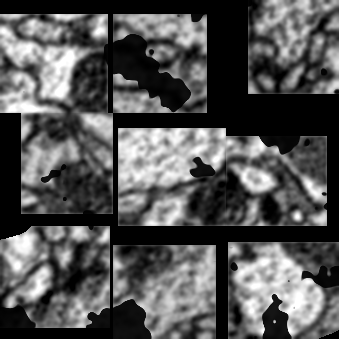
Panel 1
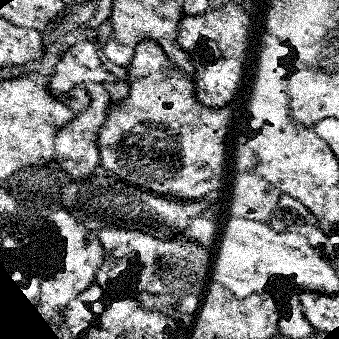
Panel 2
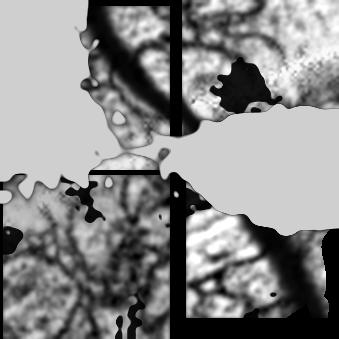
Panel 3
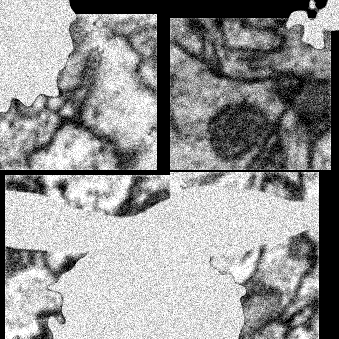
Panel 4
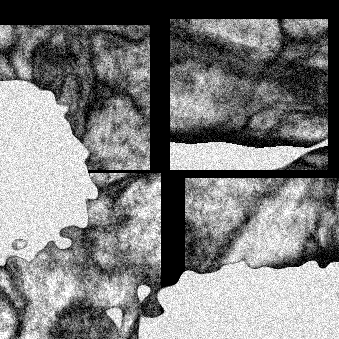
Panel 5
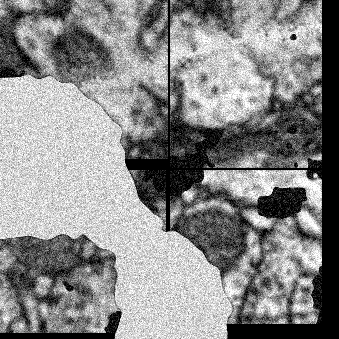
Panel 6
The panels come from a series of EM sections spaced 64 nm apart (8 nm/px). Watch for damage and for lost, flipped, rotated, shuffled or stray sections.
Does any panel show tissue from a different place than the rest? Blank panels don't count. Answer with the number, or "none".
1

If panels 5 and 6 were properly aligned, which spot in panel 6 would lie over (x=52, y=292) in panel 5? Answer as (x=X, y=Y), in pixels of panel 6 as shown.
(x=113, y=33)

